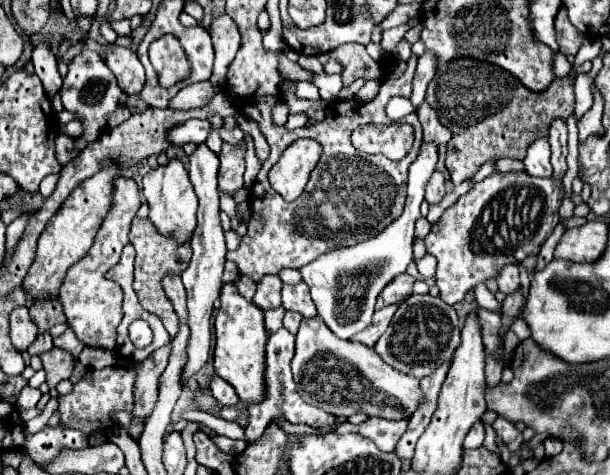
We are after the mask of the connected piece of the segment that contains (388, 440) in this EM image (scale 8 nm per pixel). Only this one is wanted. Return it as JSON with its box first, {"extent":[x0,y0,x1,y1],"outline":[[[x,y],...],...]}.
{"extent":[333,418,409,452],"outline":[[[371,418],[371,420],[365,420],[363,424],[359,424],[359,426],[353,426],[351,422],[341,422],[333,428],[333,432],[337,434],[357,432],[357,434],[373,440],[381,452],[393,452],[397,440],[407,430],[407,424],[409,424],[409,418],[401,418],[401,420]]]}

